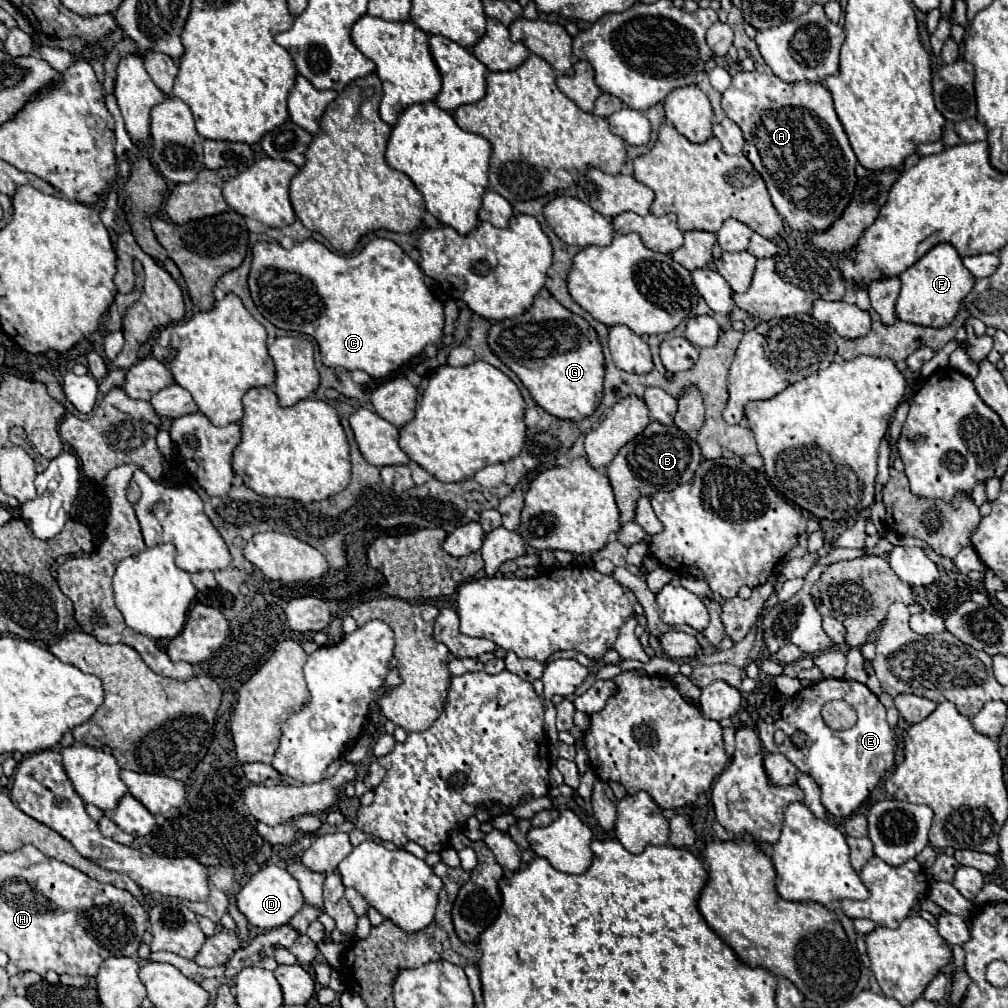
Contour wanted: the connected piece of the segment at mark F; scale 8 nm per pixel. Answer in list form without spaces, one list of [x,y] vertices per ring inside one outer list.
[[[942,243],[930,249],[918,263],[908,267],[900,275],[900,281],[902,281],[902,289],[896,301],[898,319],[912,325],[940,329],[954,321],[954,317],[962,309],[964,297],[972,291],[976,279],[962,265],[962,259],[956,253],[956,249],[950,243]]]

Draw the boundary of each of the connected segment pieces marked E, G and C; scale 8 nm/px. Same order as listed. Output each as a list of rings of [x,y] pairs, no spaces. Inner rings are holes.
[[[822,679],[818,683],[812,683],[804,689],[800,689],[784,705],[782,715],[776,723],[772,723],[772,725],[768,725],[764,721],[758,723],[758,733],[760,733],[760,739],[762,739],[762,745],[764,745],[766,753],[782,753],[792,765],[798,767],[798,771],[808,773],[820,785],[822,805],[836,819],[846,819],[854,809],[858,809],[864,803],[864,799],[870,795],[870,791],[878,785],[878,781],[884,779],[894,769],[894,731],[890,729],[890,725],[886,721],[886,709],[878,701],[878,697],[866,685],[862,685],[858,681]],[[832,699],[844,699],[846,703],[850,703],[856,709],[858,721],[852,729],[832,731],[830,727],[824,725],[824,721],[820,717],[820,709],[826,701],[832,701]],[[776,729],[782,729],[786,733],[786,741],[782,745],[774,745],[774,731]]]
[[[540,293],[534,299],[534,305],[512,319],[496,321],[488,331],[488,345],[490,351],[508,367],[512,369],[518,379],[528,389],[530,397],[550,415],[558,419],[568,421],[582,421],[584,417],[592,415],[594,409],[602,401],[602,383],[604,383],[604,355],[602,347],[596,341],[596,331],[590,327],[590,323],[572,311],[568,311],[564,305],[560,305],[552,295]]]
[[[376,237],[354,257],[336,255],[314,239],[296,243],[292,249],[282,249],[278,243],[258,241],[252,247],[248,289],[256,309],[272,325],[314,337],[326,367],[344,367],[348,371],[360,369],[370,377],[386,377],[410,357],[418,355],[426,345],[442,339],[444,311],[422,279],[424,273],[420,267],[390,239]]]

